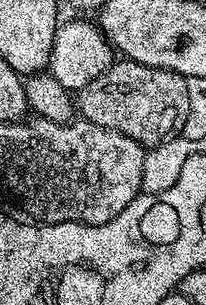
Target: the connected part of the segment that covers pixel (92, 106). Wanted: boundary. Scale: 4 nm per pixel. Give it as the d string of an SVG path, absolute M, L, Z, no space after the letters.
M120 58L98 78L82 86L75 93L74 104L79 115L94 126L126 134L126 138L134 138L134 142L149 149L164 143L182 128L186 122L189 99L187 79L177 72Z

